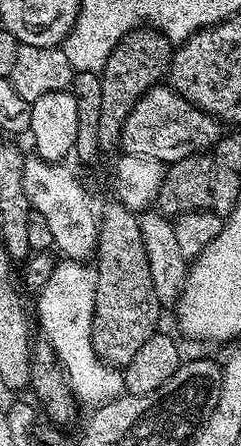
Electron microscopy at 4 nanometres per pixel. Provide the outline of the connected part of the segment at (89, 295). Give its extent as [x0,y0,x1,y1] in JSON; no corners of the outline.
[35,260,125,404]

